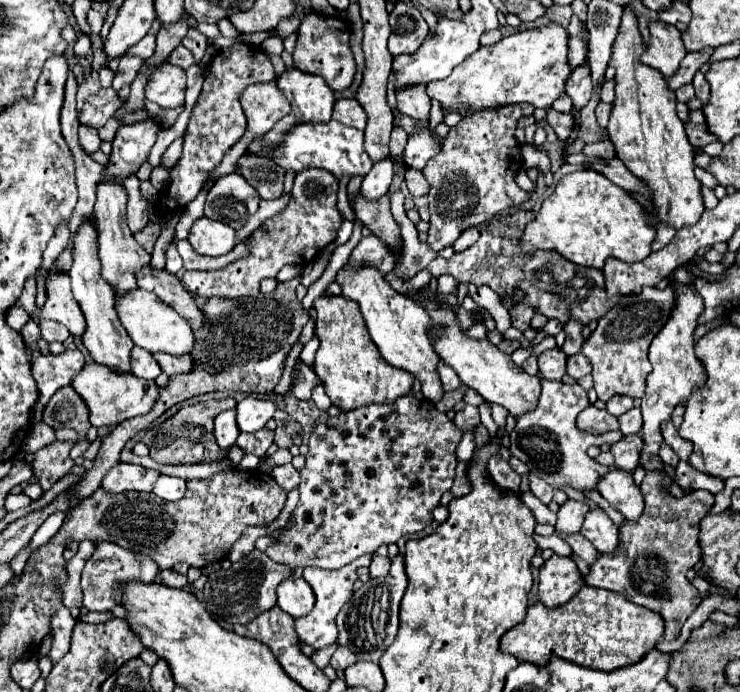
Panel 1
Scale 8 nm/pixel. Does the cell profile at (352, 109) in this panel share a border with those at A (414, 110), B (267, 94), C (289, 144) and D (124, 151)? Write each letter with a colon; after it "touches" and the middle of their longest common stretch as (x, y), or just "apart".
A: apart
B: apart
C: touches (347, 125)
D: apart

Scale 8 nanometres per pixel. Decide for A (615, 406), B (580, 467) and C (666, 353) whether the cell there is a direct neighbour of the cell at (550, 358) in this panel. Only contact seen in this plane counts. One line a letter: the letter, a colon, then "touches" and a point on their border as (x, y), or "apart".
A: apart
B: touches (551, 380)
C: apart

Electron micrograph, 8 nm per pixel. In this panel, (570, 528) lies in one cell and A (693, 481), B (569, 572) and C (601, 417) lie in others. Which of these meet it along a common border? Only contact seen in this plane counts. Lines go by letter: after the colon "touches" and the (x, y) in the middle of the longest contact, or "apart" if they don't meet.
A: apart
B: apart
C: apart

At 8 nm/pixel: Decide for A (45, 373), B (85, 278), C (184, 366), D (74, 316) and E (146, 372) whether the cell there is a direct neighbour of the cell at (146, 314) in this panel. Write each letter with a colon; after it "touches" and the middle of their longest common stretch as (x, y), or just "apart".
A: apart
B: touches (121, 322)
C: touches (170, 354)
D: apart
E: touches (144, 348)

